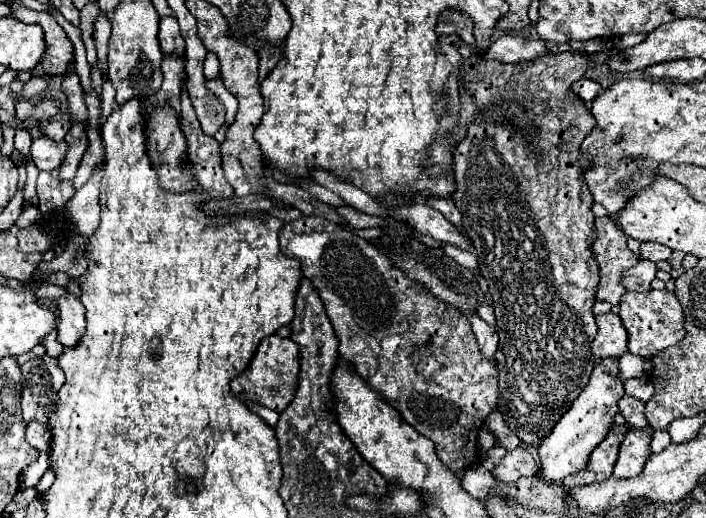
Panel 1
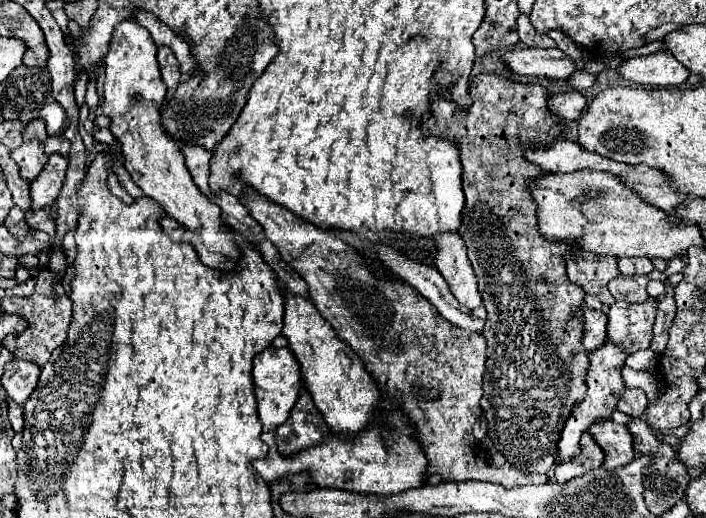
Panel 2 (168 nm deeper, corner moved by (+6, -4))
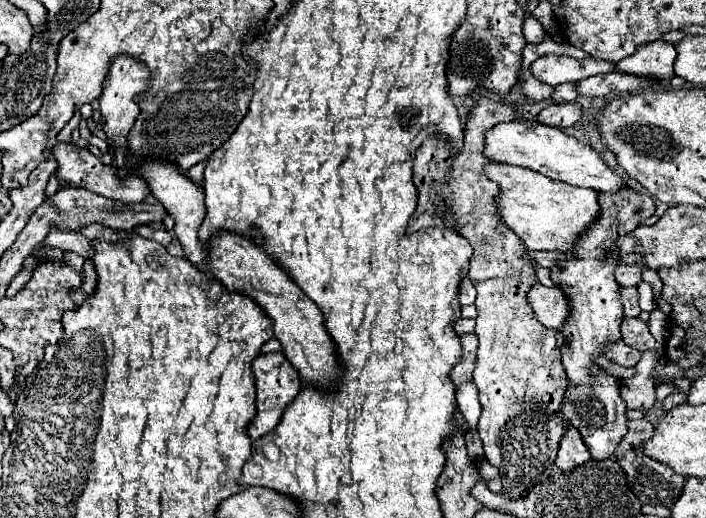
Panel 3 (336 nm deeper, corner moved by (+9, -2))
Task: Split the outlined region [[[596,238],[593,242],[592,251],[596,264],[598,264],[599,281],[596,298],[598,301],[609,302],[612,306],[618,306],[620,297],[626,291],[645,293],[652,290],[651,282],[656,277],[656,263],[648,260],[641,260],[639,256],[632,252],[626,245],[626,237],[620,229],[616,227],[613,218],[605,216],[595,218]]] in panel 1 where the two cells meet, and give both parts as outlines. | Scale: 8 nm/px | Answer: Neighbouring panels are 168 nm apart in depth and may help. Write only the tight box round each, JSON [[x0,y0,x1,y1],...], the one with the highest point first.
[[592,216,639,306],[622,259,657,292]]

